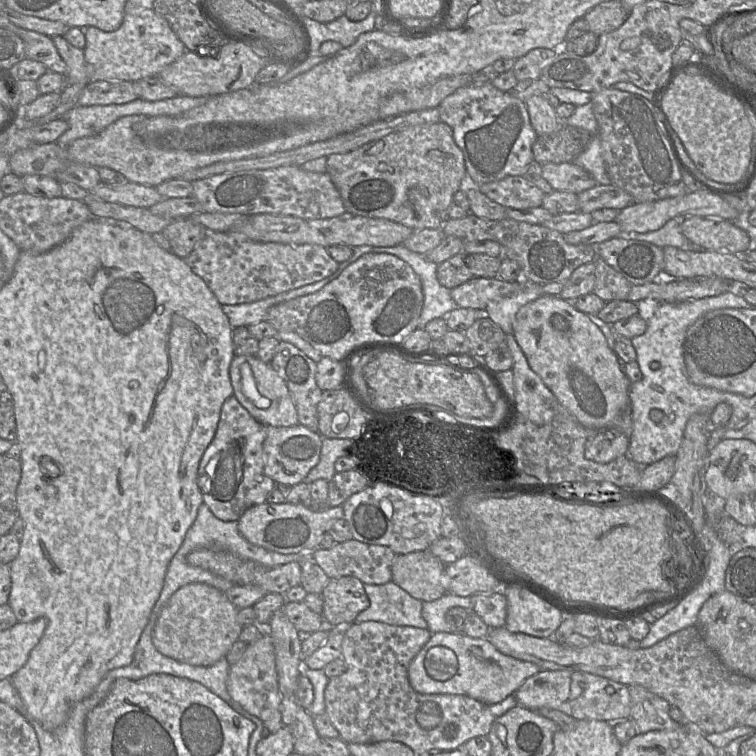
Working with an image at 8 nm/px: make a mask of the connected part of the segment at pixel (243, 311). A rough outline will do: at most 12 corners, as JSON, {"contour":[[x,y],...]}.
{"contour":[[323,280],[250,303],[222,305],[233,328],[265,320],[272,306],[314,293]]}

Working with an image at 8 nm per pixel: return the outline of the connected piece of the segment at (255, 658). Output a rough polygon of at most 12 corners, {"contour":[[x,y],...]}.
{"contour":[[270,635],[230,665],[233,701],[263,722],[284,726]]}

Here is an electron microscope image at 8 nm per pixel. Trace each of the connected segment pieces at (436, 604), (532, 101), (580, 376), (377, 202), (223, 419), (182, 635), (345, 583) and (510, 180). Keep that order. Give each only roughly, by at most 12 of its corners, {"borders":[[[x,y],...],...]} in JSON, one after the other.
{"borders":[[[445,593],[422,603],[431,633],[455,633],[445,620],[452,607],[473,611],[472,598]],[[542,95],[525,101],[538,136],[558,132],[563,121]],[[543,294],[513,336],[588,431],[632,432],[631,382],[589,315]],[[442,121],[330,154],[347,212],[442,229],[468,184]],[[224,401],[198,469],[203,503],[238,521],[266,502],[267,426]],[[192,583],[161,610],[152,643],[193,666],[226,657],[243,626],[225,592]],[[353,576],[322,591],[327,627],[346,627],[370,605]],[[523,176],[475,186],[517,210],[542,206],[545,193]]]}

